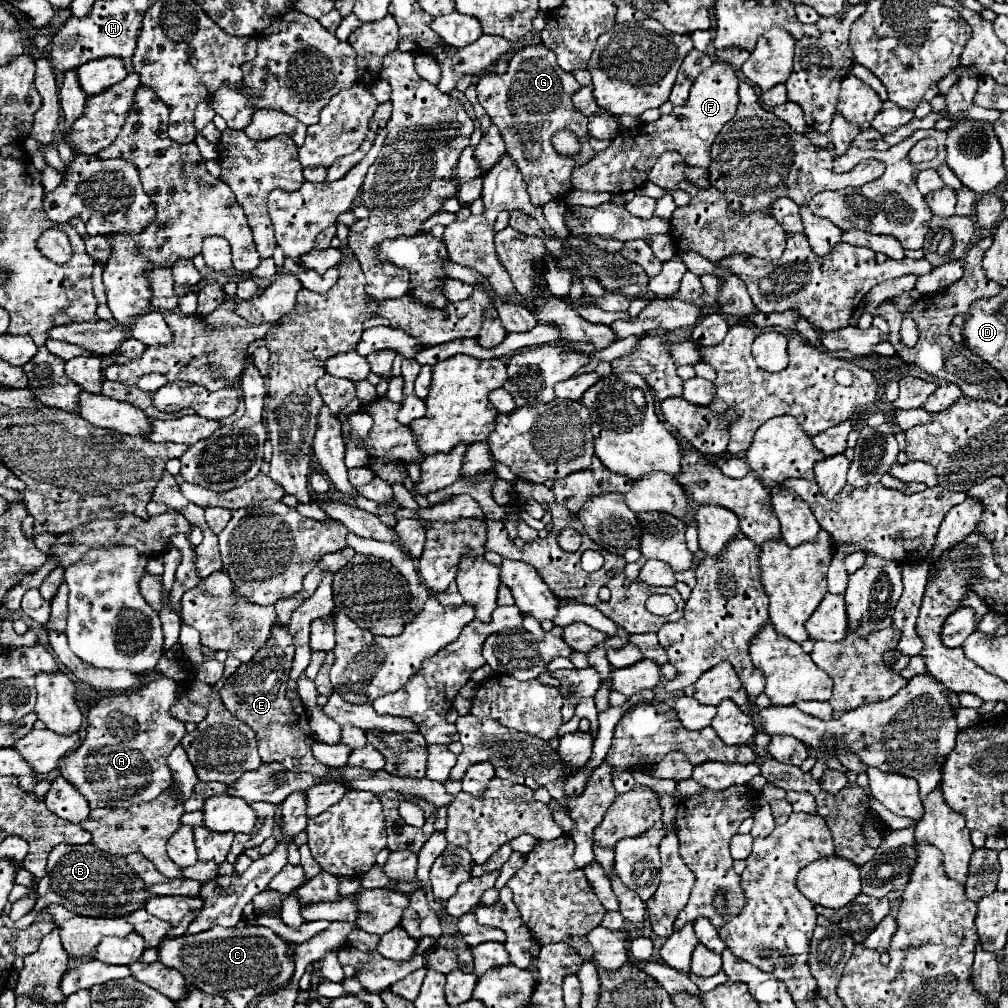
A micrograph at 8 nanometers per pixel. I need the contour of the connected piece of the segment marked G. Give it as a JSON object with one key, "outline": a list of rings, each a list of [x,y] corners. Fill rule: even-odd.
{"outline":[[[527,45],[519,49],[503,75],[487,73],[477,81],[477,99],[491,115],[491,121],[499,127],[507,155],[517,163],[525,177],[531,201],[543,207],[549,201],[557,201],[567,195],[571,187],[573,169],[589,163],[595,151],[587,143],[587,117],[573,107],[571,97],[581,89],[577,79],[557,65],[555,53],[545,45]],[[569,129],[579,141],[583,141],[583,151],[575,157],[561,157],[551,147],[551,135]]]}

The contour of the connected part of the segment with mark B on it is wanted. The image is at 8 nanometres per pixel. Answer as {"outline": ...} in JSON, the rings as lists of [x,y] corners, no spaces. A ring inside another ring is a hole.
{"outline":[[[57,845],[47,859],[47,875],[37,885],[37,905],[35,911],[45,909],[51,903],[59,903],[65,909],[85,915],[85,917],[121,917],[129,915],[141,907],[145,907],[147,897],[165,897],[165,895],[187,895],[195,897],[201,891],[199,881],[191,879],[173,879],[163,885],[145,887],[133,871],[129,871],[129,863],[119,855],[105,855],[97,851],[93,845]]]}

